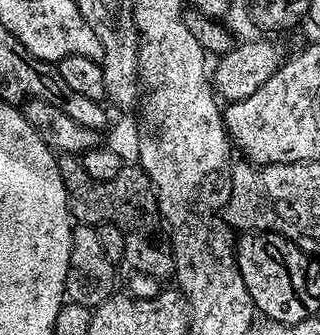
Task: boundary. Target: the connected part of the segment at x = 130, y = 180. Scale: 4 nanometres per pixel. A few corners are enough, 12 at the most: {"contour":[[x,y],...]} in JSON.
{"contour":[[58,158],[76,222],[115,225],[123,261],[147,277],[175,271],[155,188],[138,164],[98,181]]}

